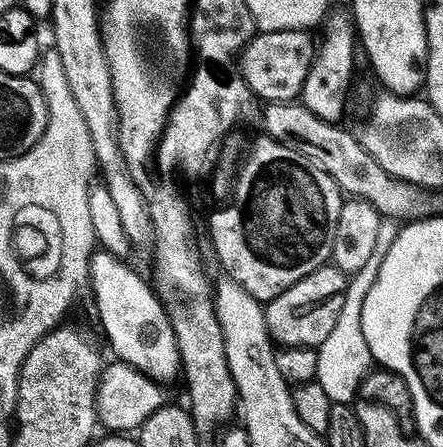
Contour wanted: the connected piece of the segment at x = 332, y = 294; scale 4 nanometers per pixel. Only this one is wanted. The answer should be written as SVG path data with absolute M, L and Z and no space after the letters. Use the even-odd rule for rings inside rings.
M326 264L285 289L265 306L270 337L281 346L317 348L329 336L343 306L348 279L337 267Z

